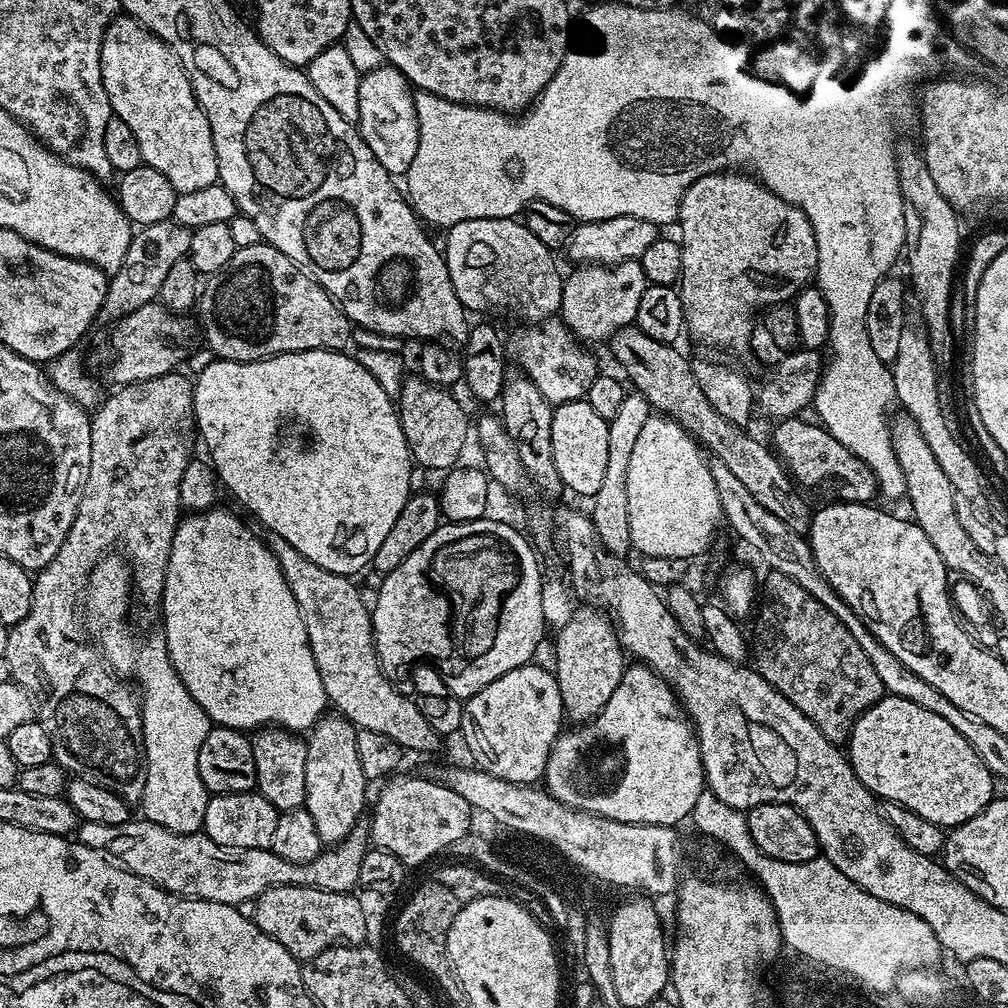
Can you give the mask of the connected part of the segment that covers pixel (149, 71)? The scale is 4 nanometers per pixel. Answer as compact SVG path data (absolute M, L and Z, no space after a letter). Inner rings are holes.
M120 14L102 38L100 65L113 117L130 126L145 164L164 175L178 194L202 190L202 186L219 181L210 122L169 44L143 28L133 16Z

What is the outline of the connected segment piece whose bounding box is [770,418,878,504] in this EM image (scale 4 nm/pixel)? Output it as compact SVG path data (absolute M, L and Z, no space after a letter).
M789 418L781 420L772 432L771 447L780 458L780 463L788 470L788 475L801 489L821 488L824 492L833 492L837 501L846 504L872 504L878 496L878 485L870 466L850 454L834 434L827 432L819 423Z

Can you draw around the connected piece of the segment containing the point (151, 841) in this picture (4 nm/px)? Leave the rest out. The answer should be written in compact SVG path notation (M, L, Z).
M129 818L118 826L106 826L98 822L83 821L74 833L81 844L90 846L90 850L98 850L109 860L115 860L121 868L138 874L142 879L173 892L175 896L190 896L193 900L206 902L222 902L233 906L255 901L270 886L283 884L305 884L308 888L321 888L331 892L351 893L359 885L359 870L362 868L363 856L370 849L370 828L367 823L355 824L339 844L325 847L313 860L305 860L302 864L286 862L286 858L278 858L271 848L239 848L238 846L218 846L203 831L190 834L178 834L166 830L166 826L158 826L143 818Z

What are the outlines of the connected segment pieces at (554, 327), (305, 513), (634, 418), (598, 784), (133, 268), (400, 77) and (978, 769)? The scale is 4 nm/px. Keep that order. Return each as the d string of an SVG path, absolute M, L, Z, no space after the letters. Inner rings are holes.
M557 317L547 318L541 323L522 326L512 338L505 343L507 357L519 367L523 375L531 378L549 404L565 404L568 401L583 399L600 368L595 358L586 350L563 320Z
M328 349L310 350L309 352L291 352L281 356L267 356L264 360L252 360L248 364L222 360L219 358L211 361L200 372L200 377L195 377L192 385L192 415L194 428L200 431L204 439L204 448L207 459L216 472L216 479L221 485L228 487L228 492L244 508L249 508L265 525L267 531L278 534L298 550L310 562L322 566L322 570L330 570L339 576L355 577L355 572L360 572L371 565L374 554L378 554L378 546L386 539L386 534L394 527L398 514L402 514L402 506L406 506L410 495L410 474L414 467L412 451L408 448L406 434L402 434L400 413L393 397L382 390L377 379L369 370L358 363L355 355L347 351L329 352ZM291 424L297 424L308 435L309 452L304 449L304 444L288 432Z
M632 390L625 395L618 414L614 414L614 418L608 421L610 446L606 453L606 475L602 478L602 486L598 489L598 494L590 498L590 504L592 504L590 519L596 531L596 539L600 541L600 547L614 556L623 557L624 551L629 551L632 542L630 502L626 494L626 470L630 470L630 453L634 451L639 434L653 414L654 409L647 398L640 391Z
M636 662L633 665L633 668L632 665L625 667L624 677L618 686L618 690L614 690L614 694L610 694L610 702L606 702L606 706L602 706L602 710L594 720L588 720L585 724L573 727L571 729L573 732L565 731L556 739L556 744L552 748L548 765L544 771L543 783L546 785L546 791L555 800L568 804L572 808L581 808L583 812L595 812L596 815L602 818L614 818L614 822L676 826L679 825L679 820L687 821L691 817L698 795L706 790L699 737L696 735L693 725L685 719L682 706L676 697L675 689L669 687L647 664Z
M173 219L137 227L132 233L126 258L122 258L122 266L118 266L118 270L111 273L99 319L115 322L134 310L153 303L159 297L162 281L165 280L166 274L170 274L174 262L185 259L190 250L191 237L192 229L184 228Z
M391 66L363 73L358 86L358 114L360 136L370 146L374 158L386 169L406 170L418 151L418 118L414 92L404 73Z
M883 695L876 704L870 705L859 717L852 728L846 743L846 755L854 774L871 790L873 796L884 802L901 804L914 814L926 818L926 822L939 824L945 830L956 828L980 813L992 799L994 777L988 767L974 754L974 746L931 710L925 710L906 698Z

